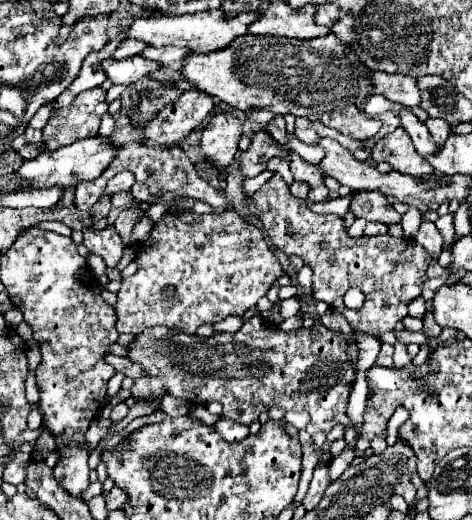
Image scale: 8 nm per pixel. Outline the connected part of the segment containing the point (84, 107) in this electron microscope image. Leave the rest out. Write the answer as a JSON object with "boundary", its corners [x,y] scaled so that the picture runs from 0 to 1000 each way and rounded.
{"boundary":[[[201,167],[167,179],[146,206],[121,210],[91,244],[91,271],[100,287],[117,290],[167,267],[201,263],[222,213],[227,198],[218,171]]]}

